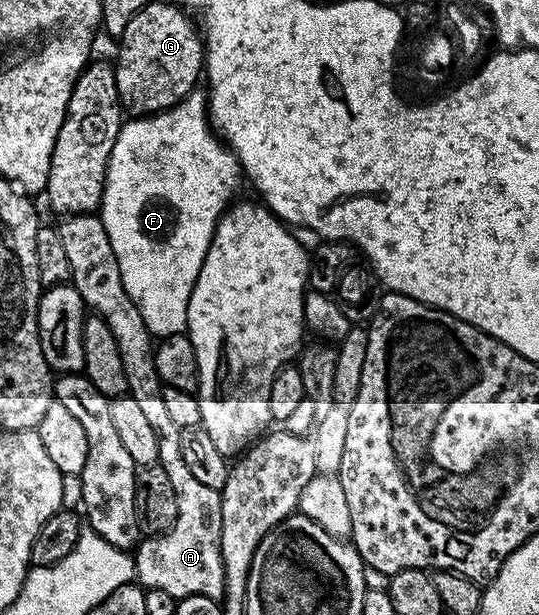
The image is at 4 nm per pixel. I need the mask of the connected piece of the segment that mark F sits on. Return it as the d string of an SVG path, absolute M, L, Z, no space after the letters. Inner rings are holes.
M202 90L190 91L177 105L155 115L128 118L119 128L107 166L101 218L121 269L125 293L129 293L137 309L141 309L141 317L152 336L186 332L193 285L197 285L215 227L236 198L235 186L239 179L239 161L215 134L207 114L207 97Z

